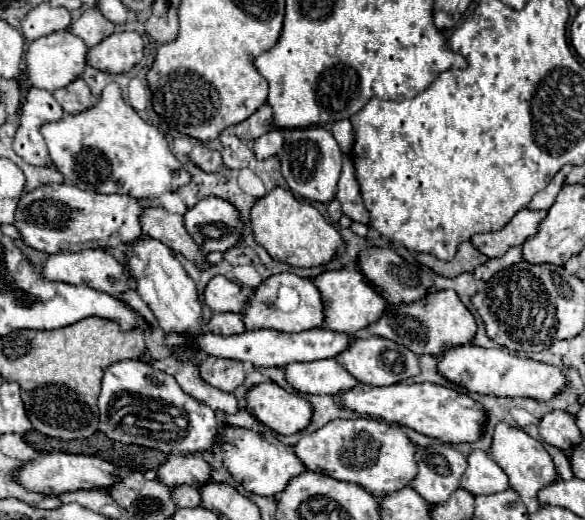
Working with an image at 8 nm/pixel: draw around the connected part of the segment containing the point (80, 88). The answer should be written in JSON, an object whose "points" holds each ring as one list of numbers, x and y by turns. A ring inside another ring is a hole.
{"points":[[78,77,78,81,72,81,70,85,66,85,66,89,56,89,52,95,62,105,64,113,80,113,80,111,90,109,96,103,96,99,92,97,92,93,82,77]]}

